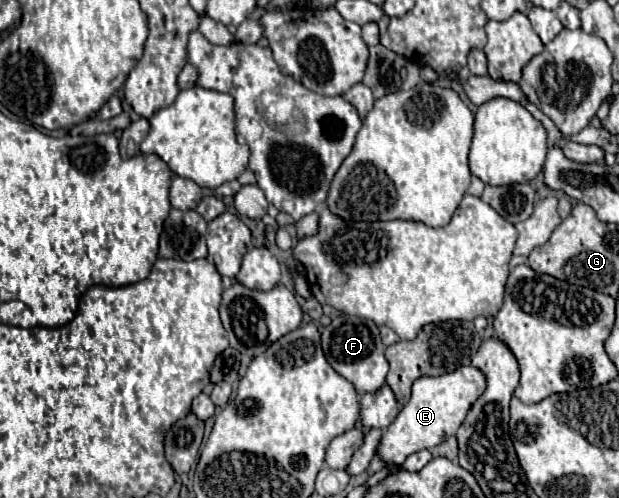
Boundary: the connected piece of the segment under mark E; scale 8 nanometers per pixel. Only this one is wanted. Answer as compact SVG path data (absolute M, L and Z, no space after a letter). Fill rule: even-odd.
M461 366L443 376L421 376L413 382L413 392L409 402L401 408L393 424L383 432L379 454L387 464L403 464L409 454L415 454L423 448L431 450L449 436L455 436L463 424L473 402L485 392L487 382L485 374L475 366Z

